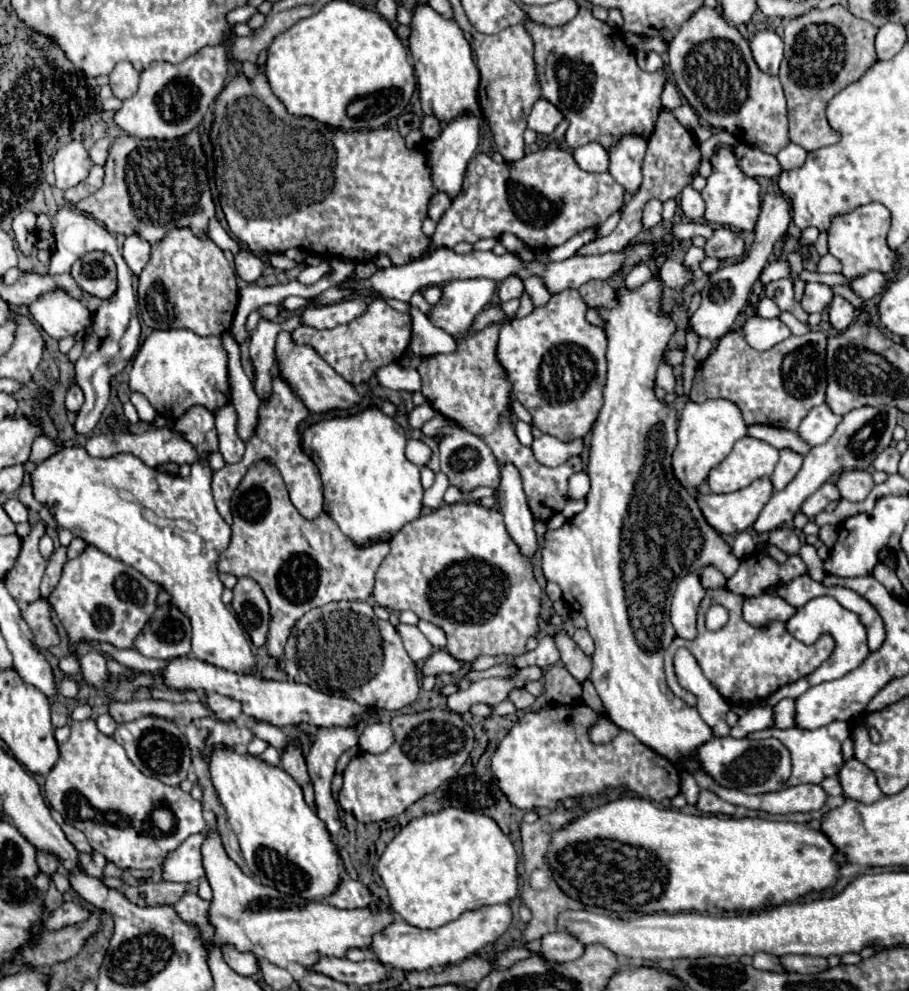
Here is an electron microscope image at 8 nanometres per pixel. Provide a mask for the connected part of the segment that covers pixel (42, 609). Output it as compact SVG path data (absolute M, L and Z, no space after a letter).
M38 599L38 601L22 607L22 615L24 615L28 627L32 629L34 637L36 637L36 645L40 649L48 649L50 645L56 645L60 641L60 637L56 633L56 627L50 619L48 603Z

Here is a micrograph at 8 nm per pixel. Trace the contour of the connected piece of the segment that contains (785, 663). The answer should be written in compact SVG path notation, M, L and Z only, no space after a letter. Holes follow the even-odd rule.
M708 589L702 603L700 603L700 611L698 611L698 635L696 635L696 639L686 641L686 639L676 637L670 643L670 647L666 649L664 661L666 661L668 687L672 689L672 693L676 697L684 699L688 705L696 705L696 697L690 691L686 691L684 687L680 687L676 673L674 673L674 665L672 665L672 655L680 647L686 647L696 657L698 665L704 669L704 675L712 683L712 687L730 705L738 705L738 707L750 705L752 701L754 703L762 701L768 695L772 695L774 691L778 691L780 687L810 675L814 669L818 669L832 655L834 639L828 633L824 633L814 645L804 645L794 635L790 635L788 629L784 627L784 623L780 623L780 621L770 623L766 627L752 627L750 623L746 623L742 619L744 599L746 599L744 595L736 595L728 589ZM712 603L724 605L730 613L728 623L718 631L708 631L704 627L704 613Z

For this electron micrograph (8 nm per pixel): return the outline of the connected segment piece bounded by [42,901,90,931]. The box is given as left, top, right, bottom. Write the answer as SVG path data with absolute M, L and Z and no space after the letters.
M72 901L60 905L58 909L54 909L42 923L42 929L46 931L58 931L58 929L64 929L68 925L76 925L80 921L86 921L88 919L88 911Z

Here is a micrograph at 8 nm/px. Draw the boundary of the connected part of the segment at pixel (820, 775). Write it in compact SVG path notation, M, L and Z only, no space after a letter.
M834 721L826 727L808 731L808 729L764 729L764 731L756 731L748 735L750 739L768 739L774 737L778 741L782 741L786 745L786 749L792 753L792 777L788 779L788 785L802 785L802 783L820 783L826 777L836 777L840 767L844 765L842 759L842 751L840 745L846 737L850 737L850 725L844 721Z

